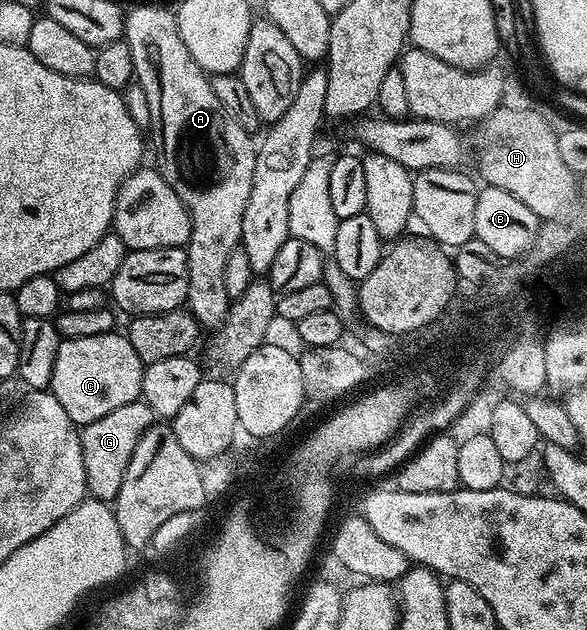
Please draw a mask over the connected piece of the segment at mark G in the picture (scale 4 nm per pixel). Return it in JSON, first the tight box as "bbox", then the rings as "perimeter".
{"bbox":[81,400,156,503],"perimeter":[[[140,400],[121,404],[109,416],[101,416],[101,420],[93,420],[93,424],[82,427],[81,456],[85,460],[85,476],[90,497],[101,502],[110,503],[121,488],[121,480],[125,480],[125,468],[129,468],[129,460],[133,460],[133,448],[137,448],[137,440],[156,421],[155,414]]]}

